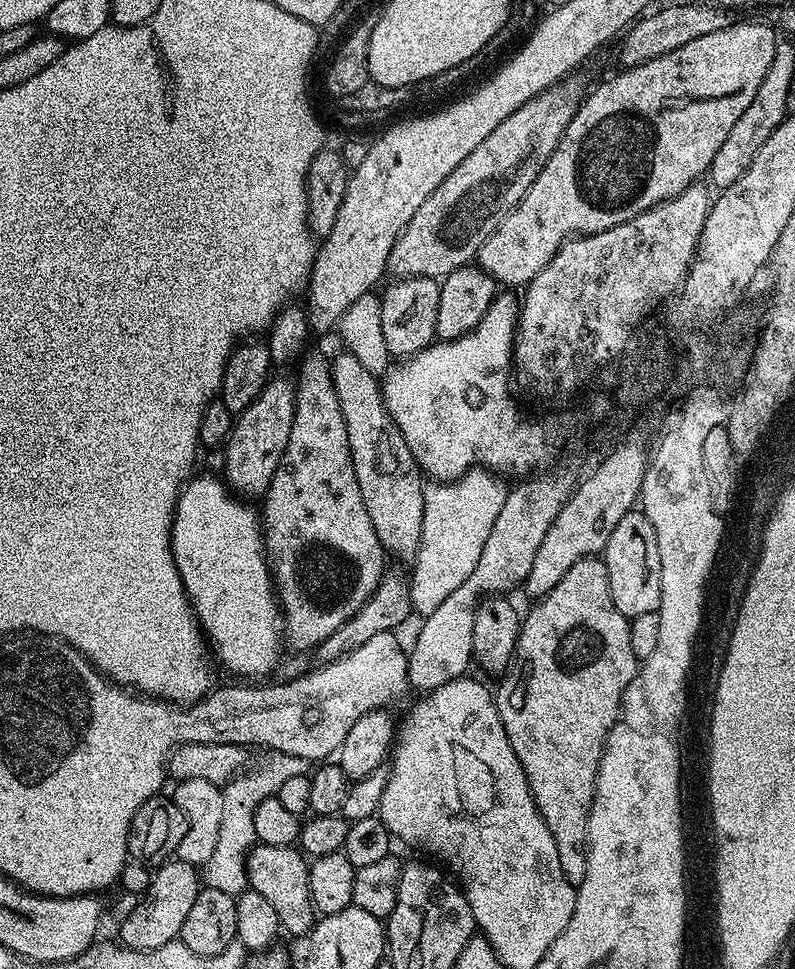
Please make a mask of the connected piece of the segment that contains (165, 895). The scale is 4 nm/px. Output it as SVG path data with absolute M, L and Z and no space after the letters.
M177 858L169 859L152 872L150 886L139 897L132 912L124 916L120 924L119 943L126 948L139 952L158 950L158 946L166 946L171 940L179 937L182 922L186 922L186 913L194 907L194 898L198 898L202 881L197 865L187 864Z

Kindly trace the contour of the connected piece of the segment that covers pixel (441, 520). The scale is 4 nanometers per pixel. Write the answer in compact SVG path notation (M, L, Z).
M482 467L471 468L456 480L425 483L420 549L410 564L412 606L417 613L421 612L421 617L438 609L450 592L457 590L473 573L494 520L506 502L509 489L504 484L495 472Z

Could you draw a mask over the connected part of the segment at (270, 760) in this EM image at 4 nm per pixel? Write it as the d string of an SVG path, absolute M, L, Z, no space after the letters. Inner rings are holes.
M265 751L260 764L253 763L243 774L236 776L223 785L222 822L218 831L218 842L214 848L211 863L243 865L252 844L257 843L254 834L254 810L258 810L258 802L268 796L276 795L278 786L286 782L286 778L305 775L309 771L309 761L293 756L284 756L280 752ZM256 764L256 765L255 765ZM248 852L248 853L247 853Z

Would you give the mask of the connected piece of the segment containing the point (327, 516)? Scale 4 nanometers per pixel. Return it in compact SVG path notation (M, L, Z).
M306 357L294 383L294 426L282 462L262 497L262 528L284 617L283 639L287 647L312 650L372 597L386 571L386 553L358 490L329 361Z

